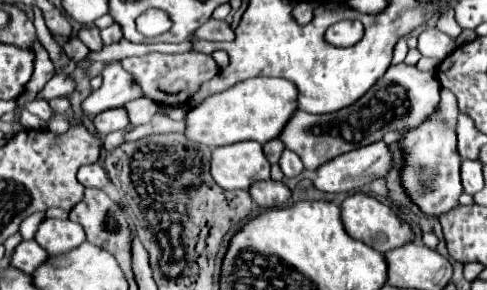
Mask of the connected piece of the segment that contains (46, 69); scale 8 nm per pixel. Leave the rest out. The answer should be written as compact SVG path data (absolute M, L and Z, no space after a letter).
M35 41L32 50L34 50L34 54L36 54L36 66L34 66L34 74L32 74L30 82L28 82L26 88L24 88L24 96L16 100L16 104L18 104L16 114L22 110L22 106L24 106L26 102L34 100L34 98L36 98L36 92L40 92L40 90L44 88L44 84L54 76L54 64L52 64L52 60L48 58L46 48L44 48L39 41Z

